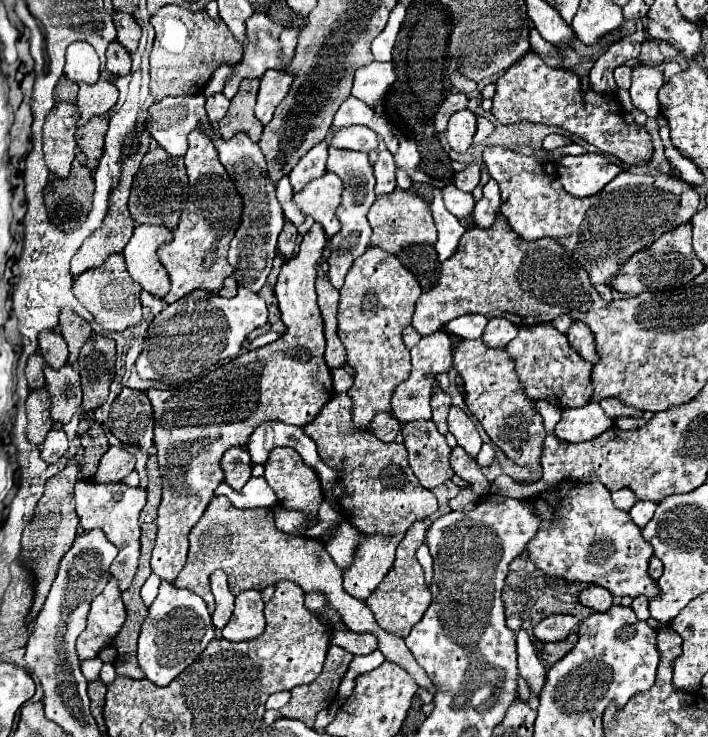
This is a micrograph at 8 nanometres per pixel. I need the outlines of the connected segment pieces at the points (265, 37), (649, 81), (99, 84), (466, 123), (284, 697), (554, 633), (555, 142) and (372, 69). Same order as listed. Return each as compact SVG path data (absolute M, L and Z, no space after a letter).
M297 18L297 22L293 26L287 26L279 38L279 42L275 42L269 34L261 32L259 34L259 44L253 46L251 42L245 48L245 56L243 62L237 66L235 74L227 80L223 94L227 98L233 98L239 82L243 78L261 78L265 74L265 70L269 68L285 68L291 62L295 44L297 44L297 36L299 36L299 26L301 20Z
M641 66L633 70L633 84L629 88L631 104L643 114L657 118L659 116L659 100L657 92L663 86L663 74L651 66Z
M99 78L93 86L79 84L77 110L81 118L77 120L77 128L87 124L93 116L109 112L115 106L115 102L117 102L117 88L107 78Z
M459 110L449 118L449 126L447 126L447 142L451 146L451 150L455 152L467 152L471 146L471 138L475 134L475 120L477 116L469 110Z
M277 692L277 694L269 696L265 707L267 710L279 710L281 706L285 705L287 700L289 700L289 692Z
M551 614L547 618L543 618L533 634L537 640L541 642L557 642L557 640L563 640L567 638L567 634L579 624L579 620L575 616L569 616L569 614Z
M549 134L543 140L543 148L547 148L547 150L555 150L555 148L565 146L565 144L571 144L571 138L569 136L563 136L563 134Z
M371 62L369 66L363 66L355 72L353 80L353 96L375 108L389 86L395 82L395 70L391 62Z

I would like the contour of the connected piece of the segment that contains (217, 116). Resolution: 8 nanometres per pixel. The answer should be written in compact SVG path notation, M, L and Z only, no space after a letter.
M213 94L213 96L207 98L205 108L207 108L209 122L211 122L211 124L217 124L217 122L225 116L225 112L227 112L227 108L229 108L229 100L227 100L223 94Z

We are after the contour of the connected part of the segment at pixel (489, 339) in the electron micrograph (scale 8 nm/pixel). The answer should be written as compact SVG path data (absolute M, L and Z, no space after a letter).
M491 318L481 338L491 348L505 348L517 336L517 332L519 328L511 324L507 318Z

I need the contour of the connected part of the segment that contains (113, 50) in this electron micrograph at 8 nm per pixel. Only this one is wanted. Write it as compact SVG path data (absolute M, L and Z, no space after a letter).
M117 40L111 42L109 48L107 48L105 68L113 76L127 76L131 72L131 56L129 56L129 52Z

